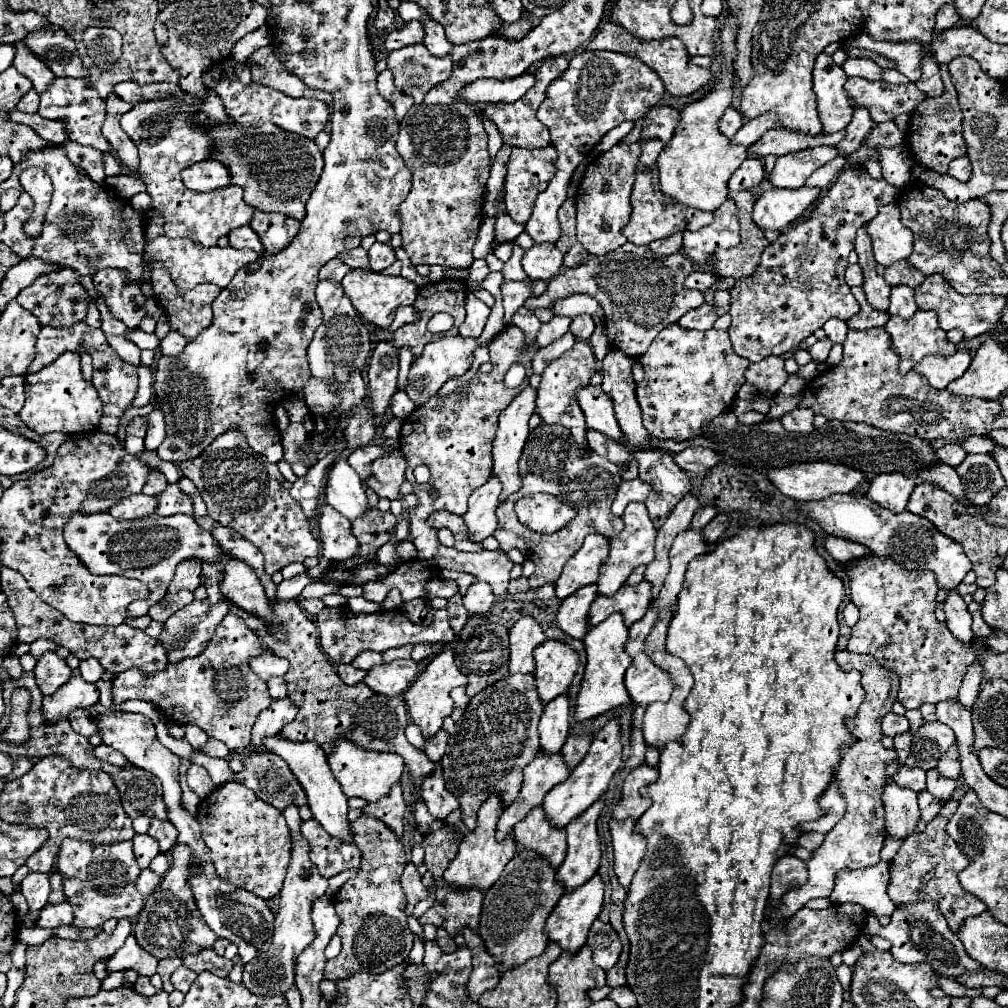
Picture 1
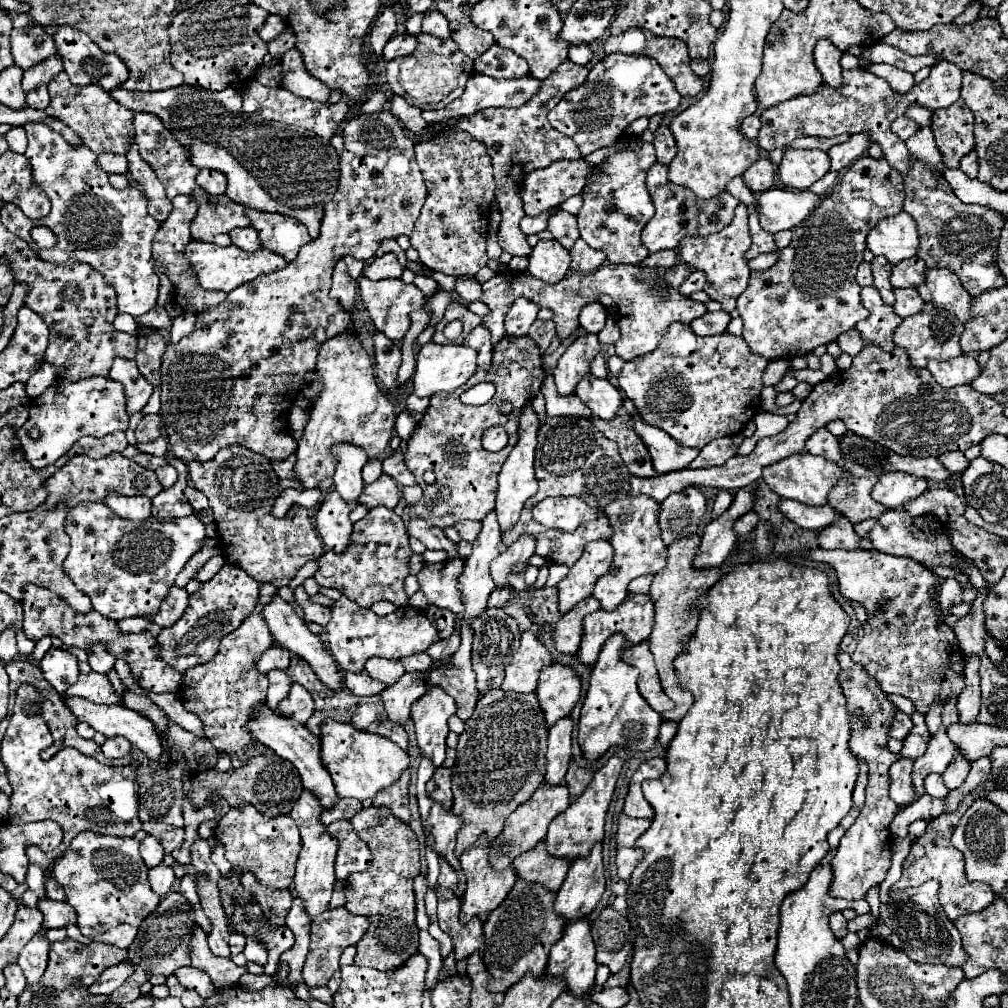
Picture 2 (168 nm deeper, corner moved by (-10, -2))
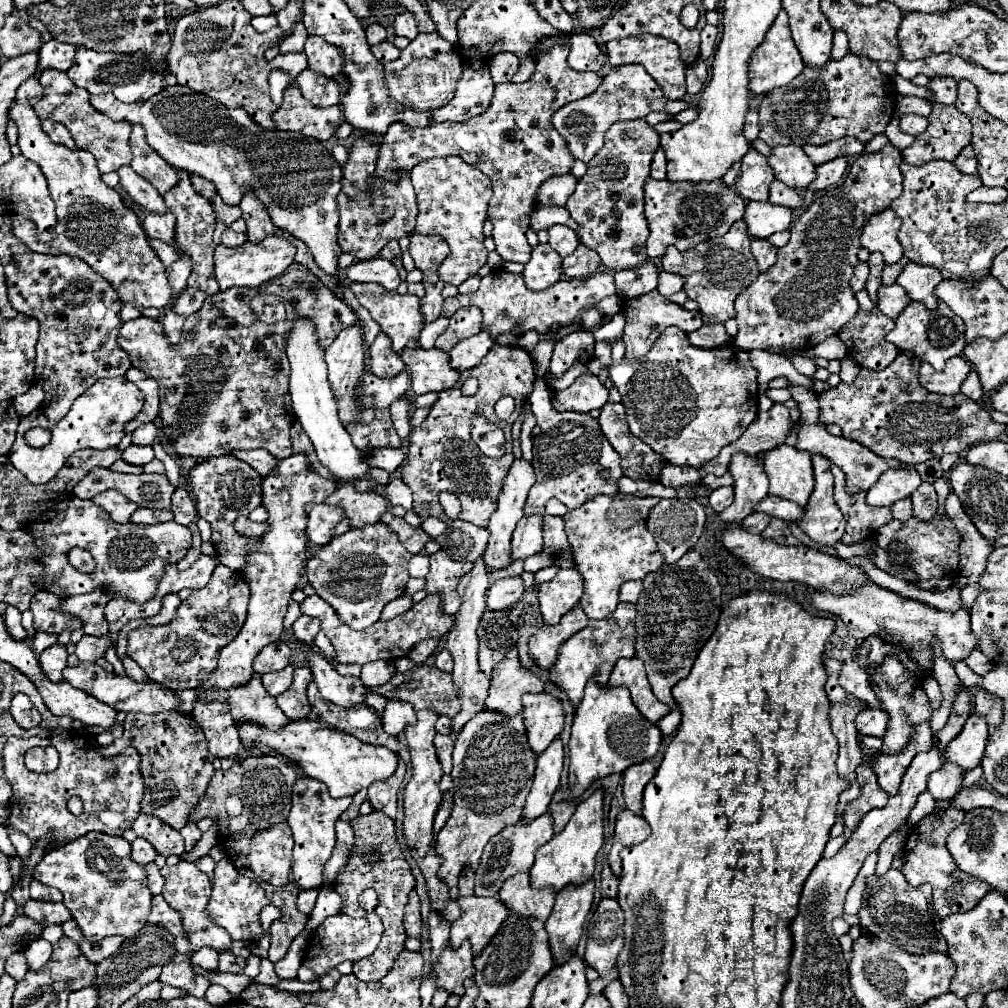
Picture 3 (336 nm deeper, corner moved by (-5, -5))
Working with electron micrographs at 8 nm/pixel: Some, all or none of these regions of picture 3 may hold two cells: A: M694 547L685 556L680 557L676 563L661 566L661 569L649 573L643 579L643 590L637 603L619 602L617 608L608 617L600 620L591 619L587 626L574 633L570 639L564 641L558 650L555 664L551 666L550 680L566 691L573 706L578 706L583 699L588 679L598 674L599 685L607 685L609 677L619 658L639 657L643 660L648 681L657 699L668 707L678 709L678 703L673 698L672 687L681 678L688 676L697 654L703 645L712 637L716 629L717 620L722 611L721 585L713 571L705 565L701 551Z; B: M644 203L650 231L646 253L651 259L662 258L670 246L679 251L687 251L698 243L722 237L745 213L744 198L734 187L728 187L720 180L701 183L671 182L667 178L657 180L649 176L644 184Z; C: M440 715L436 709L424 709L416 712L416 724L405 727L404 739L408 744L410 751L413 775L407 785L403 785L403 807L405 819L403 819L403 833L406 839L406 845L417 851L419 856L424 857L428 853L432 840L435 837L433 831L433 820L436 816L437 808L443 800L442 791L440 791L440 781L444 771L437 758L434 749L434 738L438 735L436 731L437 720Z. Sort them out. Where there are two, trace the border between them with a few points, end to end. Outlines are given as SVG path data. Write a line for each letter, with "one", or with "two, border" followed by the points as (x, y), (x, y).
A: two, border (636, 604), (634, 622), (636, 655)
B: one
C: one

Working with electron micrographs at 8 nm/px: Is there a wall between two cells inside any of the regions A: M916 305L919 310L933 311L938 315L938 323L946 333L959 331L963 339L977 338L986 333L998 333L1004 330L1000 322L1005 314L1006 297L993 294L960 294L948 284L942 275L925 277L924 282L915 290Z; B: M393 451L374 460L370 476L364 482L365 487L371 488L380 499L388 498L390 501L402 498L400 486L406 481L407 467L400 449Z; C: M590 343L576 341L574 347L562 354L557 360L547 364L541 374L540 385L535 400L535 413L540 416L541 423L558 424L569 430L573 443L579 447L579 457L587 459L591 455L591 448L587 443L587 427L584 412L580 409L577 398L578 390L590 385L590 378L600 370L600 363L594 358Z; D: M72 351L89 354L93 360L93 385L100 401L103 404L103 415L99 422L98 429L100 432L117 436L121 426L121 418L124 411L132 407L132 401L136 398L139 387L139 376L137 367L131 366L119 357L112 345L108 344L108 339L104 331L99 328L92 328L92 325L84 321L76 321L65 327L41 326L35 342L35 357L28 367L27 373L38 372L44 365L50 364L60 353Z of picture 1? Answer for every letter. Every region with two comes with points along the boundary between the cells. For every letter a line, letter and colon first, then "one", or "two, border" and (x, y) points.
A: one
B: one
C: one
D: one

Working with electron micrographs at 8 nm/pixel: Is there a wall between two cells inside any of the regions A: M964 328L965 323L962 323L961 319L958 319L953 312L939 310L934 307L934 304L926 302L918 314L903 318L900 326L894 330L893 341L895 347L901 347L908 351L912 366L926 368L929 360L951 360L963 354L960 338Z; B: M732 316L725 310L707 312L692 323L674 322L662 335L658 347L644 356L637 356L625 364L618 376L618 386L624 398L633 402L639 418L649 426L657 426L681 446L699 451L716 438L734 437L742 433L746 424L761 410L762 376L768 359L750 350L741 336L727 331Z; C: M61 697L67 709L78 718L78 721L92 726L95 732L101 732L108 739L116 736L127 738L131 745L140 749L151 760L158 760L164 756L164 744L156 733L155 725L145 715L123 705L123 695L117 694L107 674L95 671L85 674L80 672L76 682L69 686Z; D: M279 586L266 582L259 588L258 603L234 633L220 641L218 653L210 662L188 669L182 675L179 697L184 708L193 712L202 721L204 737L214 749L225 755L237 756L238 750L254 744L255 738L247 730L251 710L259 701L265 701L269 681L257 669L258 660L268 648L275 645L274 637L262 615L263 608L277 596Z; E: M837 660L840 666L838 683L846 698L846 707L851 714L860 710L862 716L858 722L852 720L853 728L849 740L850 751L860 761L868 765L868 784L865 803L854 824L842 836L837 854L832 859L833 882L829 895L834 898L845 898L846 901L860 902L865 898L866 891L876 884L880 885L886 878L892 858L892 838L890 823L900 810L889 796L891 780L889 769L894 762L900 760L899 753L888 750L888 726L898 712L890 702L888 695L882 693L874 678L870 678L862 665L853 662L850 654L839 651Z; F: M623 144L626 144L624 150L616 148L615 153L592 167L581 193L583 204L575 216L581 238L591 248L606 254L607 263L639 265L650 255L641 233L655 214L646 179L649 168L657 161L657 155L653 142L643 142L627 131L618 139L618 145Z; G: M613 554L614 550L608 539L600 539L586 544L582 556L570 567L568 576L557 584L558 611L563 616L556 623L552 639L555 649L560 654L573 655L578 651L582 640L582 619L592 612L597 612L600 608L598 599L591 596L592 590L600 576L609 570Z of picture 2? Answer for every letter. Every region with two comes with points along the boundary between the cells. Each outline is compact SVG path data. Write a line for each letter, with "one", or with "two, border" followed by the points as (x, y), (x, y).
A: one
B: two, border (689, 325), (695, 333), (702, 336), (716, 335), (727, 331)
C: two, border (65, 693), (72, 696), (86, 697), (95, 703), (122, 704)
D: one
E: one
F: one
G: two, border (590, 596), (578, 601), (563, 615)

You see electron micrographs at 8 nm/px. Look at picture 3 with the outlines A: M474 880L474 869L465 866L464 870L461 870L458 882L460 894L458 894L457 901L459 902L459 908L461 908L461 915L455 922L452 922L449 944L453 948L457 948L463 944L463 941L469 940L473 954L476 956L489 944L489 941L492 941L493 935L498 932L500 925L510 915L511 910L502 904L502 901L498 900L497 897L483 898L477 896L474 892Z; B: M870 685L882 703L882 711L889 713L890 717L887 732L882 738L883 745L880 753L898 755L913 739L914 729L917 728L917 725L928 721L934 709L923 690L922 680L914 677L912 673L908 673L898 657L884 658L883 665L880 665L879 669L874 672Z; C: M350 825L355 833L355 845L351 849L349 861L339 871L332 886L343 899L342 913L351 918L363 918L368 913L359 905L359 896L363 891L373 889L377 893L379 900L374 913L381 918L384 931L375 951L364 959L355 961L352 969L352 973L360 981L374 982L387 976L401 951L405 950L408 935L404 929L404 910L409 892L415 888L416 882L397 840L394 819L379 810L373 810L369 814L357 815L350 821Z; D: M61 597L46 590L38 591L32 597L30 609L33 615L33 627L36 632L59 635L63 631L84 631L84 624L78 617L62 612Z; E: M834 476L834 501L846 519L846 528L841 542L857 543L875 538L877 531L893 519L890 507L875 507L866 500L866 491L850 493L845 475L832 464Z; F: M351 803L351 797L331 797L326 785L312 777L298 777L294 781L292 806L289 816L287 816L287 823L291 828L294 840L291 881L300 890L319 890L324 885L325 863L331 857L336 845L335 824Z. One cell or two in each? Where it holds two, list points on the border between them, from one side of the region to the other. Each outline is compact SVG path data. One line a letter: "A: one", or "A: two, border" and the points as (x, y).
A: one
B: one
C: one
D: one
E: one
F: one

